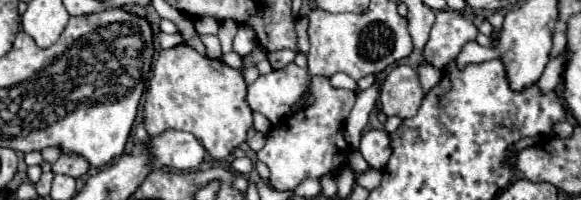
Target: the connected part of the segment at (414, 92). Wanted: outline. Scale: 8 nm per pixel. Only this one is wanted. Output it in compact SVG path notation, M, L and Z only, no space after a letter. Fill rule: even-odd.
M398 65L386 75L380 91L380 103L382 103L382 111L388 117L396 115L400 119L408 119L416 115L422 99L424 99L424 91L412 67Z

